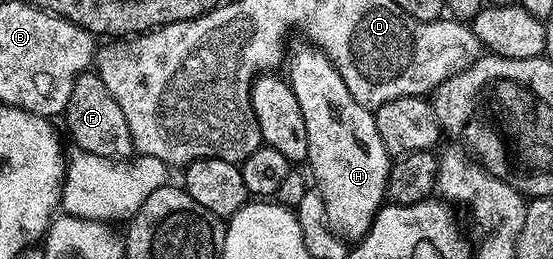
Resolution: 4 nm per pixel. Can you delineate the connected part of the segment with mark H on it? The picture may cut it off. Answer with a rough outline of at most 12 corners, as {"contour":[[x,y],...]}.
{"contour":[[291,45],[307,167],[332,231],[361,240],[385,203],[376,117],[328,55]]}

